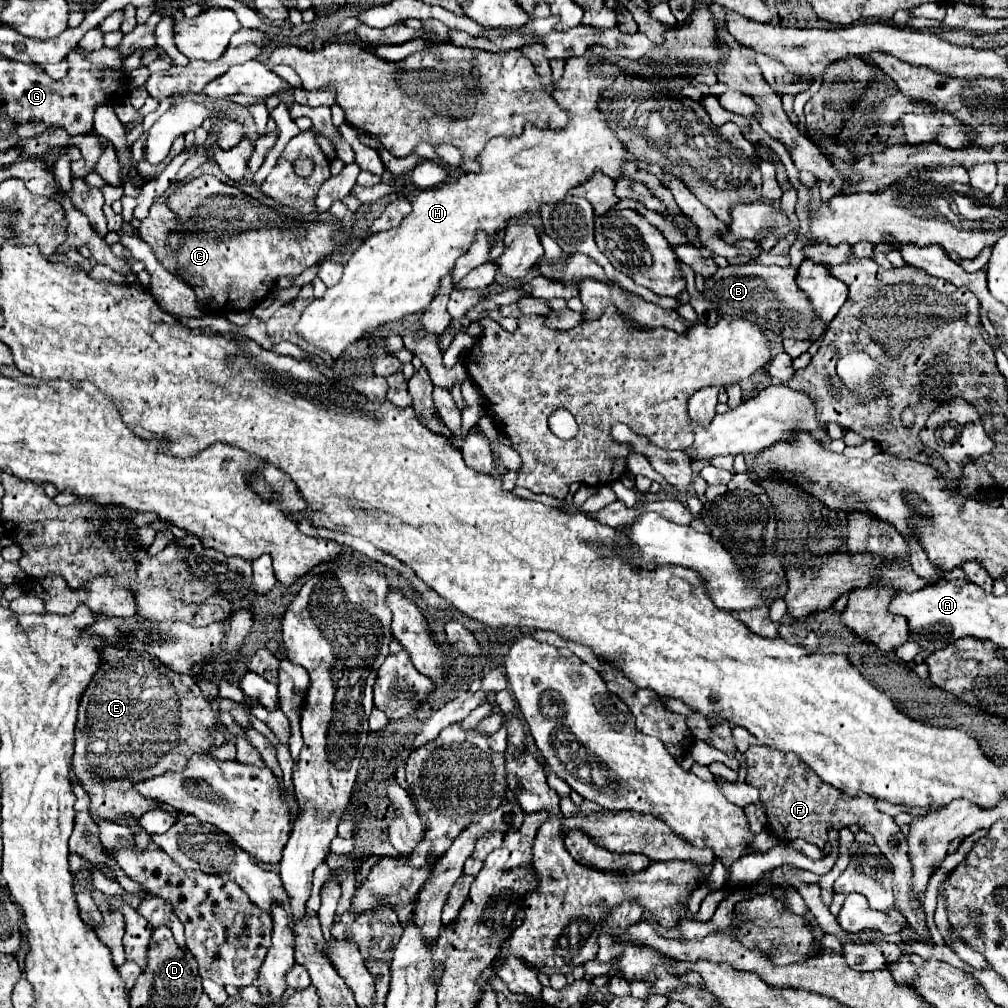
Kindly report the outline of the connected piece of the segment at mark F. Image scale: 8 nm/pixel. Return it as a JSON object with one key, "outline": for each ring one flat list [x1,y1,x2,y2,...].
{"outline":[[750,746,746,750,746,784,760,790,760,802,766,808,768,826,772,828,774,836,782,842,790,842,796,838,804,838,812,844,822,844,828,838,828,828,844,828,848,826,848,820,856,822,862,830,870,832,876,840,876,846,882,850,882,854,890,860,894,870,894,888,896,888,896,906,904,904,908,900,908,888,910,888,910,864,908,864,908,844,906,836,900,832,900,828,894,824,894,818,888,814,882,814,876,808,876,798,868,794,860,796,848,796,846,792,840,792,838,788,832,788,830,784,824,784,814,772,808,772,800,760,788,760,782,752,776,752,768,746]]}

